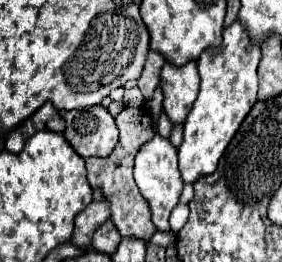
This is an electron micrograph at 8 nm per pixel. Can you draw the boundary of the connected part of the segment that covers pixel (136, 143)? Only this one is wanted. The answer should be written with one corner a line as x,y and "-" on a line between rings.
124,108
116,116
116,126
120,130
120,140
116,148
112,150
110,156
106,158
88,158
86,160
86,174
88,182
92,188
102,188
104,198
110,202
112,208
112,222
118,228
118,232
124,238
136,238
136,240
150,240
156,228
152,226
150,220
150,208
146,206
146,200
136,188
136,182
132,178
132,168
134,168
134,156
138,150
154,138
154,128
150,124
150,116
144,108

